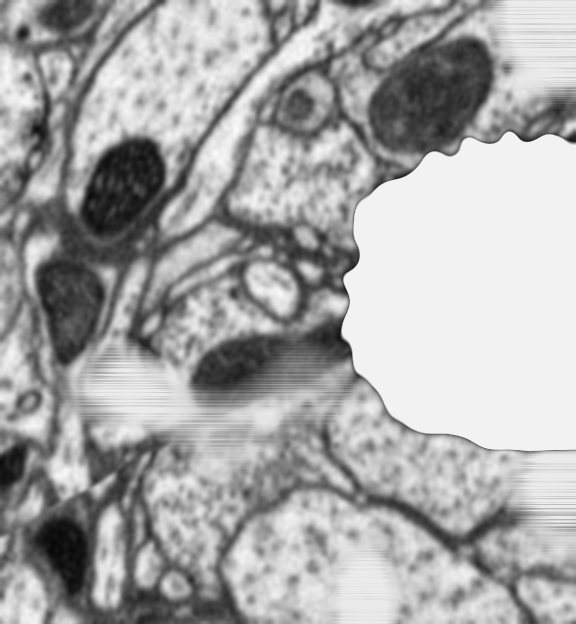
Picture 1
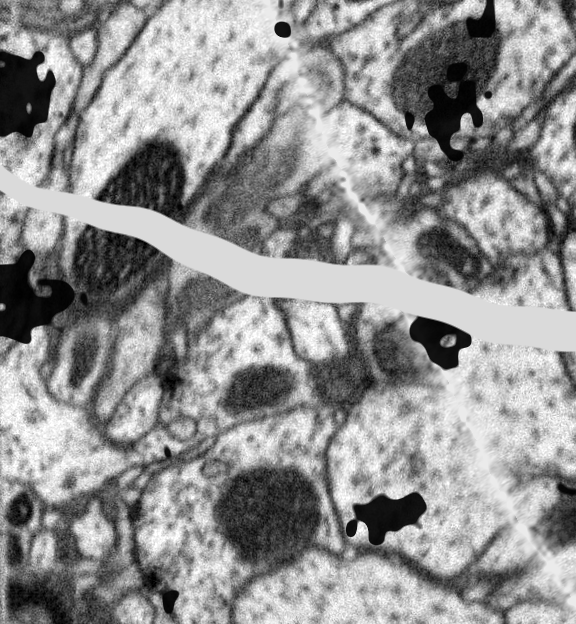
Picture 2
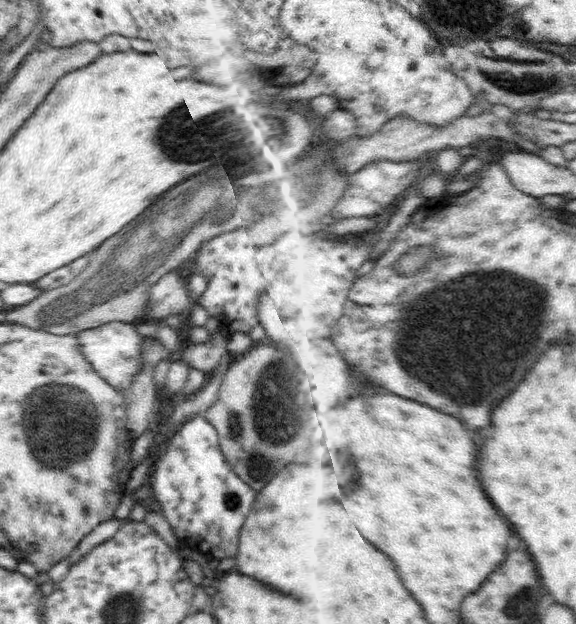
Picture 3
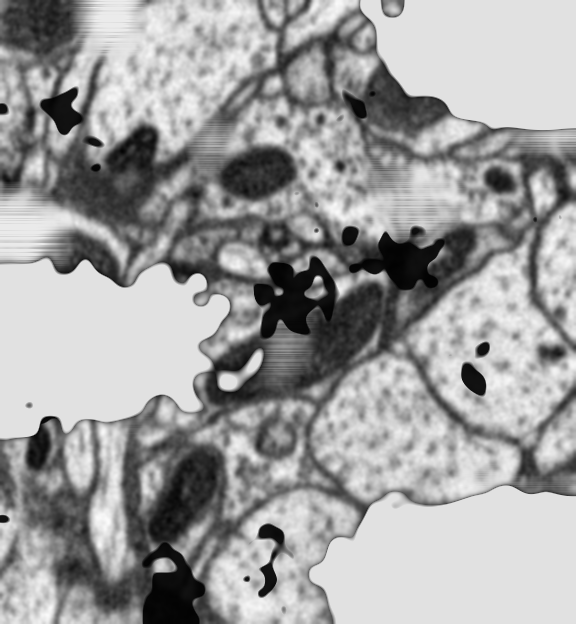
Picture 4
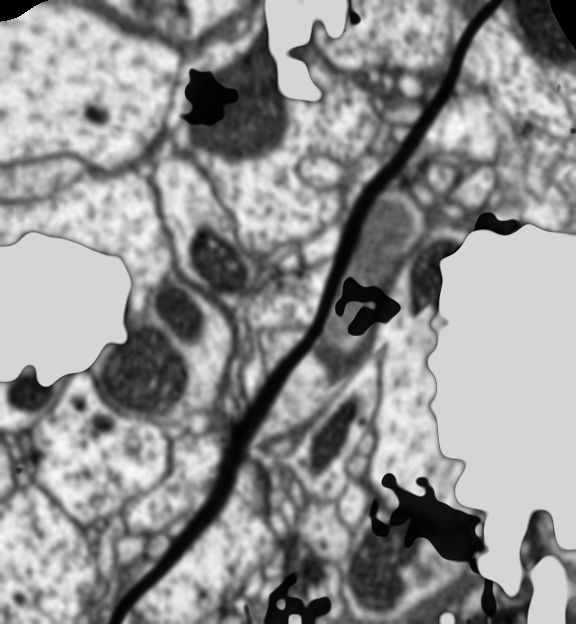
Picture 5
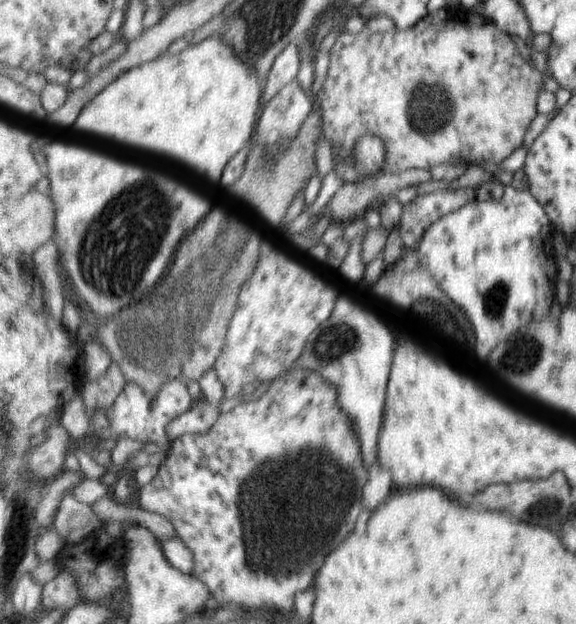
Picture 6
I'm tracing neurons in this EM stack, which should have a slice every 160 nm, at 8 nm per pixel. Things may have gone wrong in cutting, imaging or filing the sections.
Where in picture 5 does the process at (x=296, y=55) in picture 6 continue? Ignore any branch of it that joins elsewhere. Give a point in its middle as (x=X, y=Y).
(x=352, y=503)

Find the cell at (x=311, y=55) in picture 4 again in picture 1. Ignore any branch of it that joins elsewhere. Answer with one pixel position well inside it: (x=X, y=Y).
(x=306, y=103)

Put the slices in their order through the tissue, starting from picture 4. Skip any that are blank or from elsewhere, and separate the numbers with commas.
4, 1, 2, 3, 6, 5

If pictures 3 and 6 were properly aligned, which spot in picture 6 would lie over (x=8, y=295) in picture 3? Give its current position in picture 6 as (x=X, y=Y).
(x=280, y=74)

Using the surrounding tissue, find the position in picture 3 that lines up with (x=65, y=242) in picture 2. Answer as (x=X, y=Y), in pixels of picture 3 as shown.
(x=212, y=94)

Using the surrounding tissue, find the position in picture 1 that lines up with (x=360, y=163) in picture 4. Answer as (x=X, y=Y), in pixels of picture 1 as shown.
(x=357, y=176)

